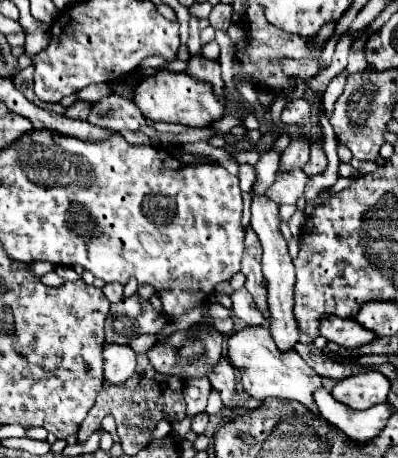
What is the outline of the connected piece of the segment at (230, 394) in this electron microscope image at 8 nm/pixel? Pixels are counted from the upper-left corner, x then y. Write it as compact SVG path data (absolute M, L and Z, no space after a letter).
M221 357L219 365L215 365L215 373L209 373L209 381L221 393L225 407L235 407L237 389L235 389L235 373L233 371L235 369L227 361L227 357Z

